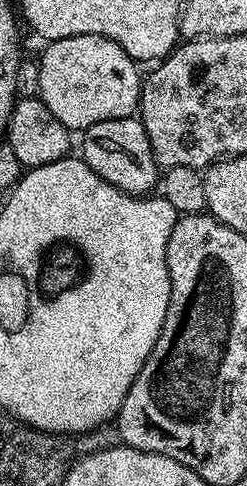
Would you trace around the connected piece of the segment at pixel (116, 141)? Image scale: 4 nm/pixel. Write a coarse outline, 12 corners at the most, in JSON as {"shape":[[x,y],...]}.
{"shape":[[135,115],[83,129],[82,159],[131,196],[158,184]]}

